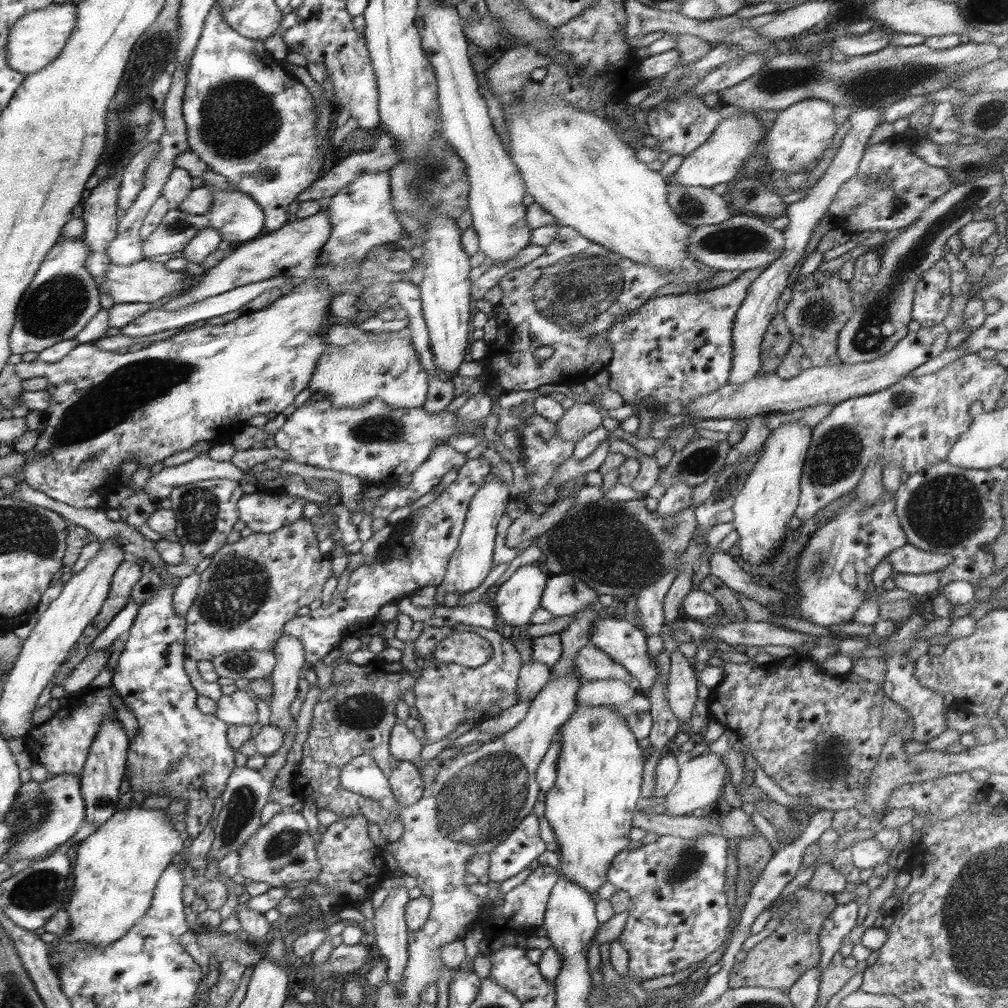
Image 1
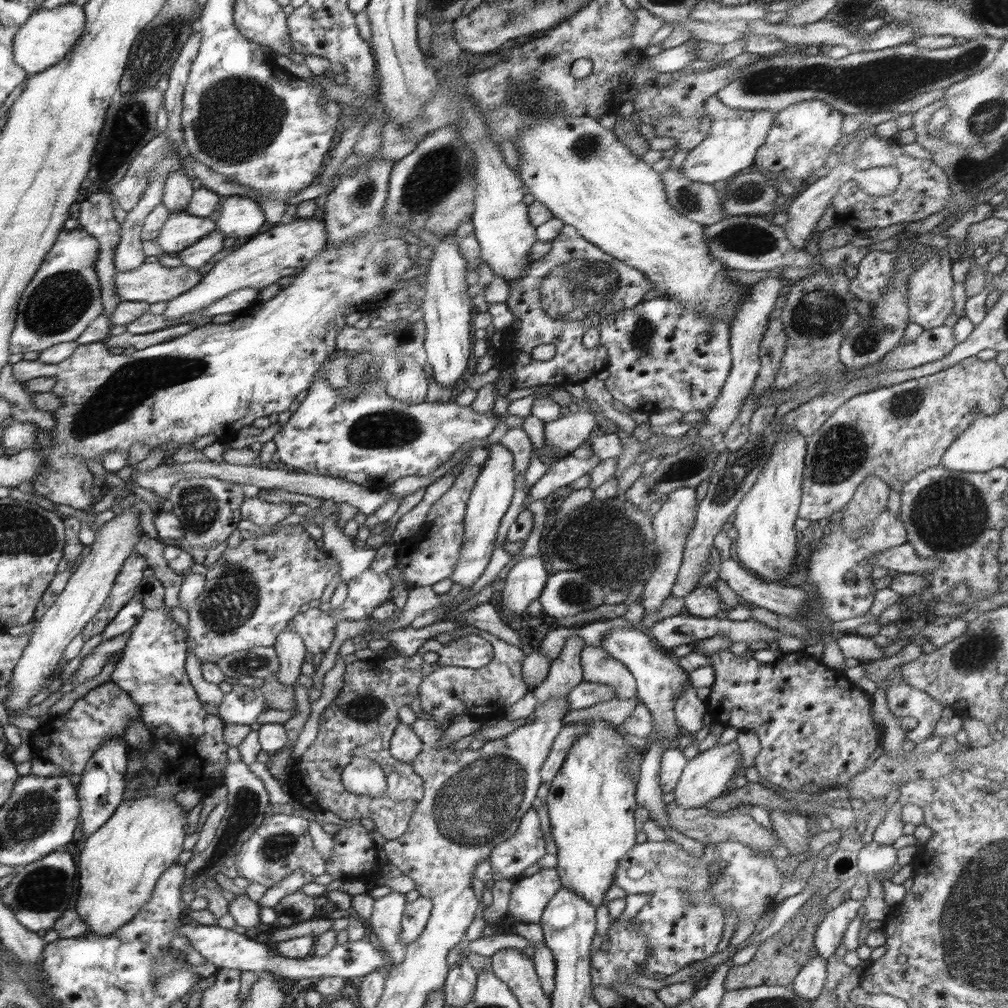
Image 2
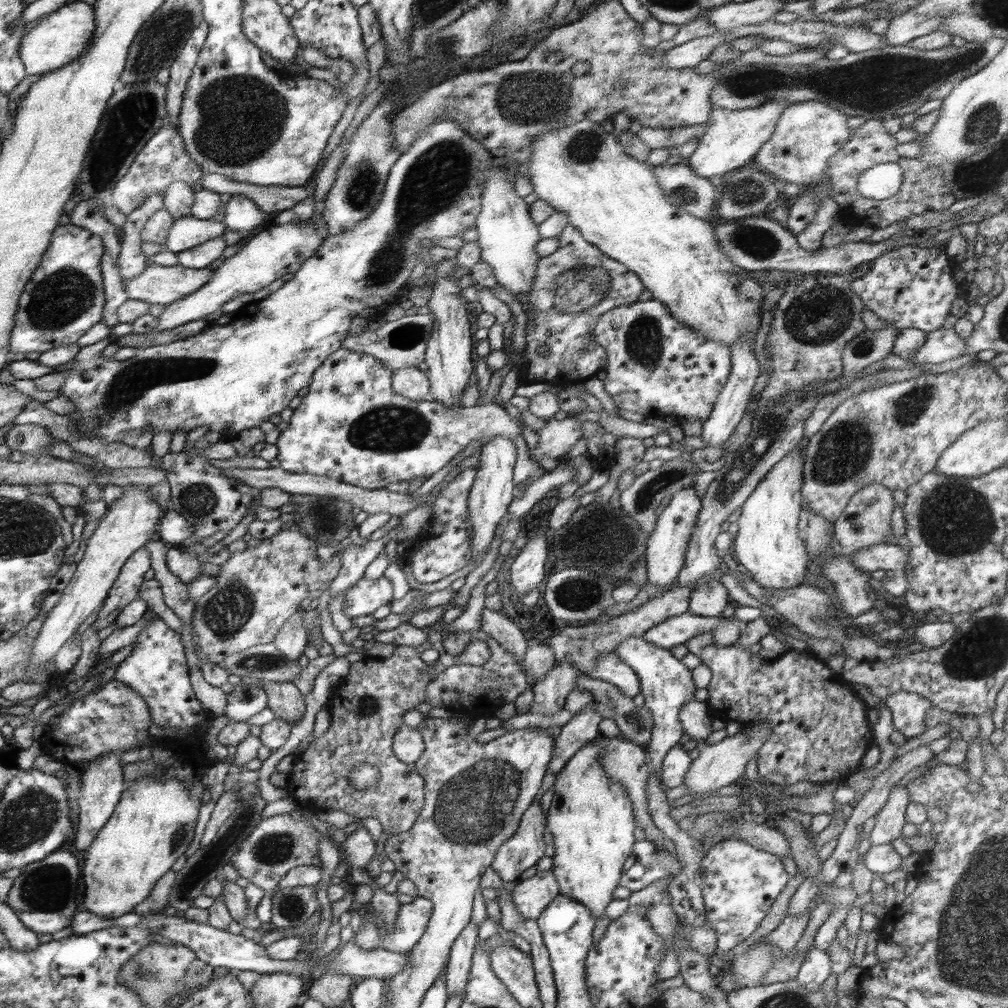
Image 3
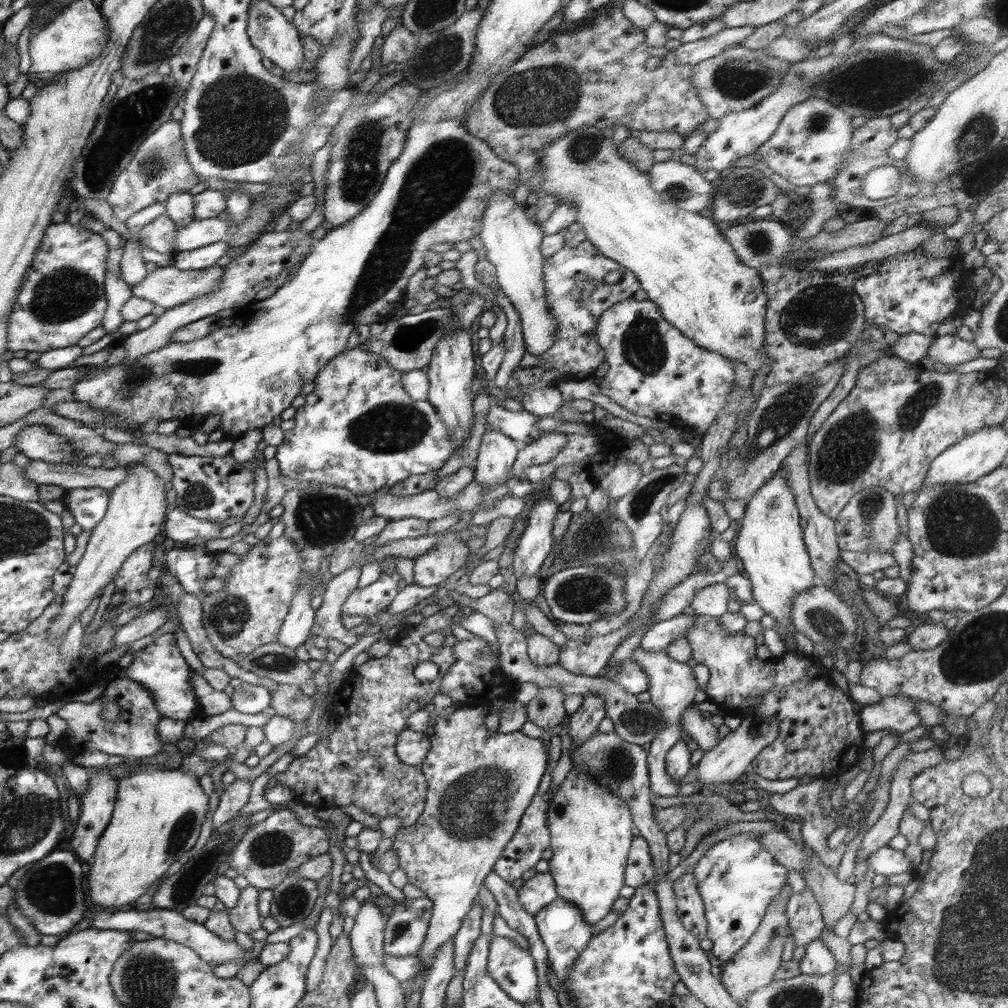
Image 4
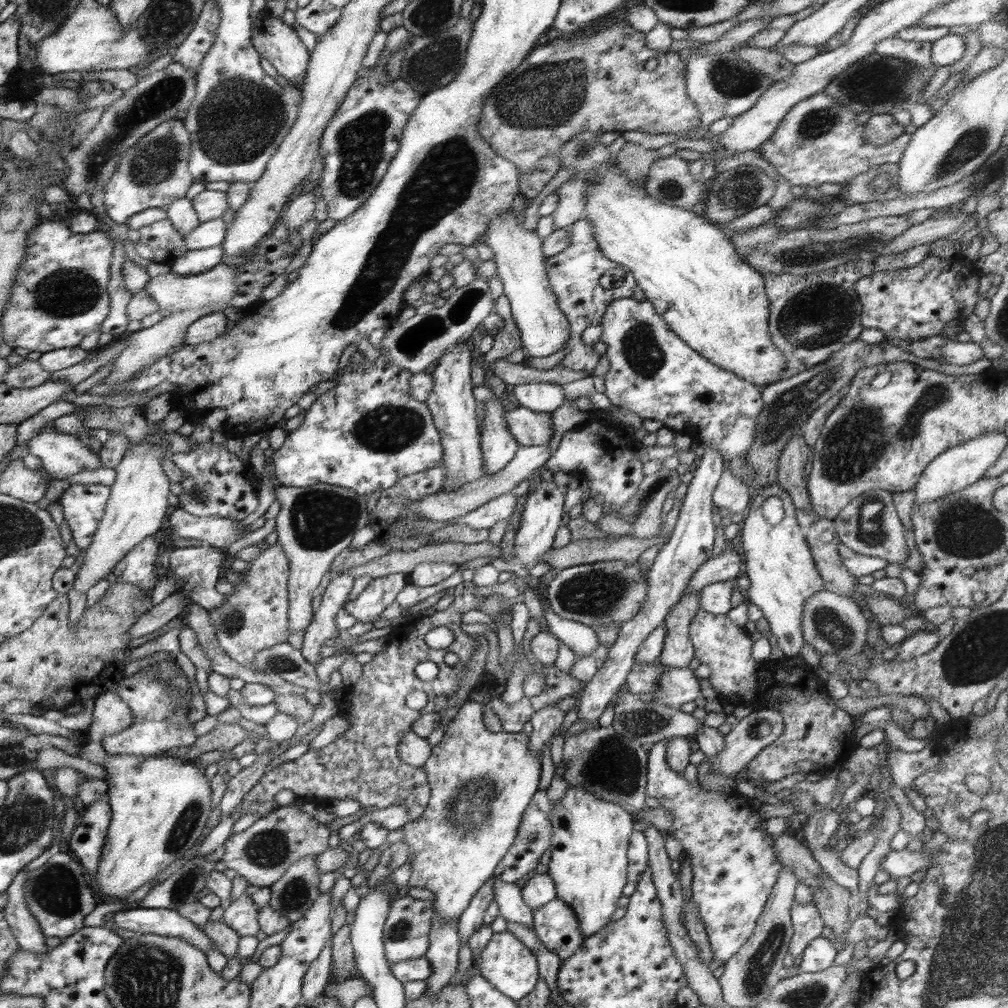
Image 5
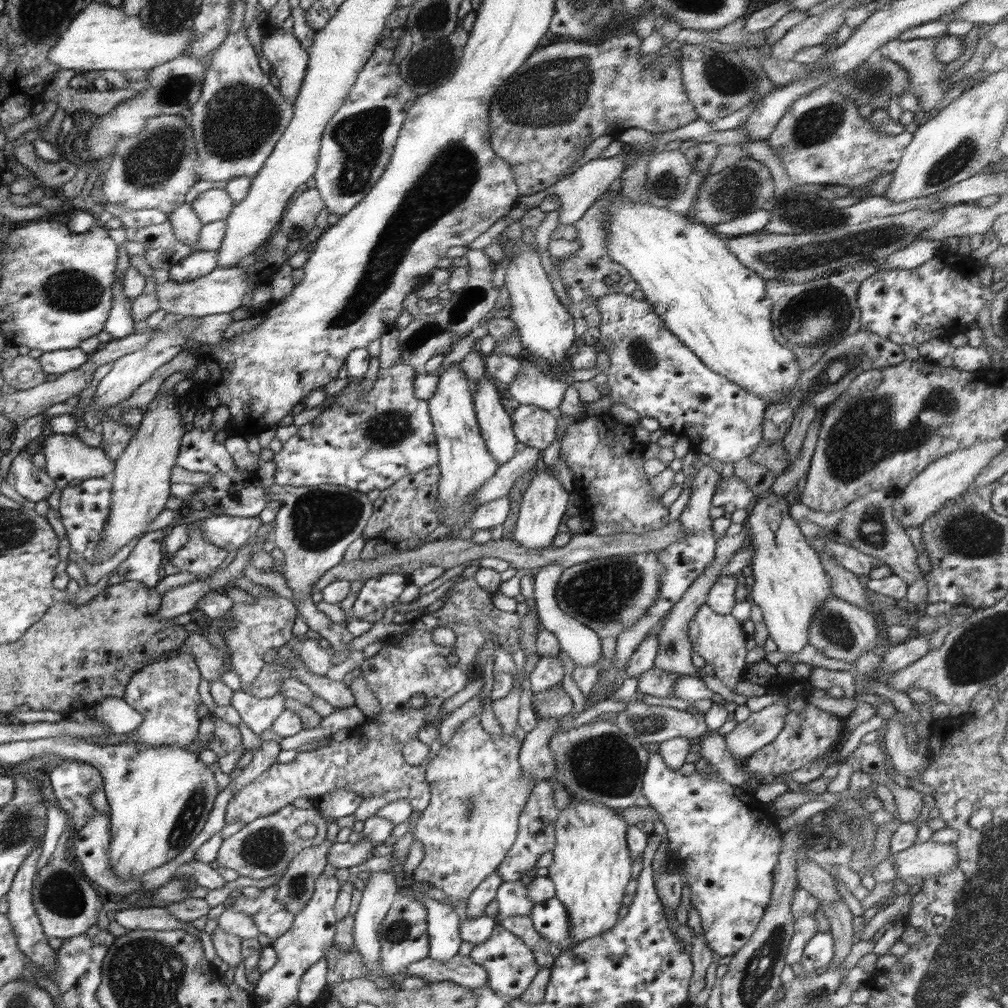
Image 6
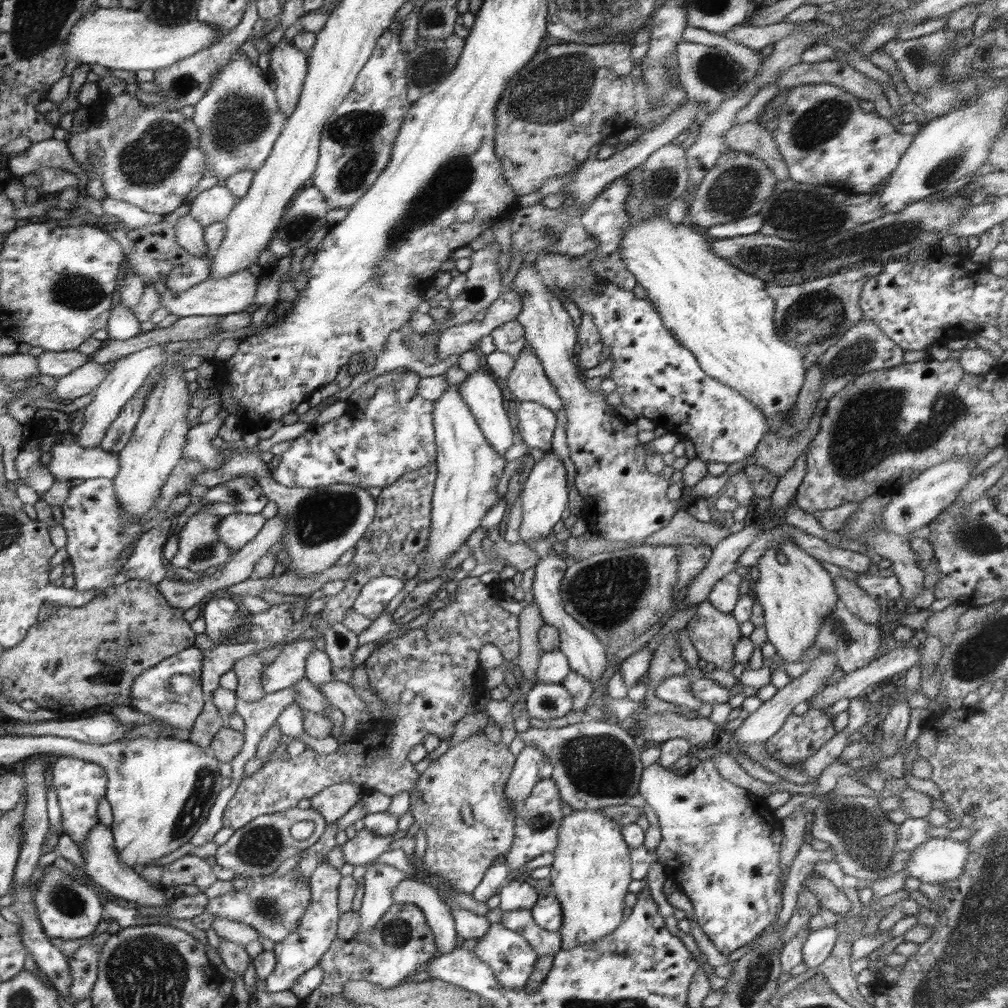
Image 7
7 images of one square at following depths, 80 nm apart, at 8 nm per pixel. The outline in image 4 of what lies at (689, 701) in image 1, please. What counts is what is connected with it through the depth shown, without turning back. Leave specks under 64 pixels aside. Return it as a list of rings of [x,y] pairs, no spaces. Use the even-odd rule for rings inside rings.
[[[688,706],[681,716],[684,726],[685,737],[699,744],[699,748],[712,750],[719,742],[718,728],[707,719],[702,717],[702,711]]]

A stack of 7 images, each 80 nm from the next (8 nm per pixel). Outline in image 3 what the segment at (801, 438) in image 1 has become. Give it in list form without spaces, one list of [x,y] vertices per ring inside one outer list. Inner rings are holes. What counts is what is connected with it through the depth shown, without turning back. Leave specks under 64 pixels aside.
[[[798,447],[776,463],[739,508],[741,515],[736,521],[738,533],[734,536],[734,556],[760,586],[769,590],[786,590],[802,585],[808,570],[804,537],[798,530],[799,512],[803,509],[804,454],[804,448]]]

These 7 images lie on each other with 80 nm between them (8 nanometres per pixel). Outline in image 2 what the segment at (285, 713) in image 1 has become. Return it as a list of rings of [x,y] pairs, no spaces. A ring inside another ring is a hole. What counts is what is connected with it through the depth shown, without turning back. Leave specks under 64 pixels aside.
[[[286,627],[276,637],[273,647],[279,658],[279,668],[275,679],[287,687],[294,688],[307,653],[305,640],[297,632],[294,632],[292,627]]]

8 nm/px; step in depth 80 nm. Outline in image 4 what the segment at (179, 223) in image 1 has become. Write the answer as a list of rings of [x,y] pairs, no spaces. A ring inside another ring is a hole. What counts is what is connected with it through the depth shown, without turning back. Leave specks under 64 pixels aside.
[[[218,217],[204,220],[193,220],[188,226],[178,226],[176,235],[176,250],[196,250],[210,243],[224,240],[228,234],[229,223]]]

